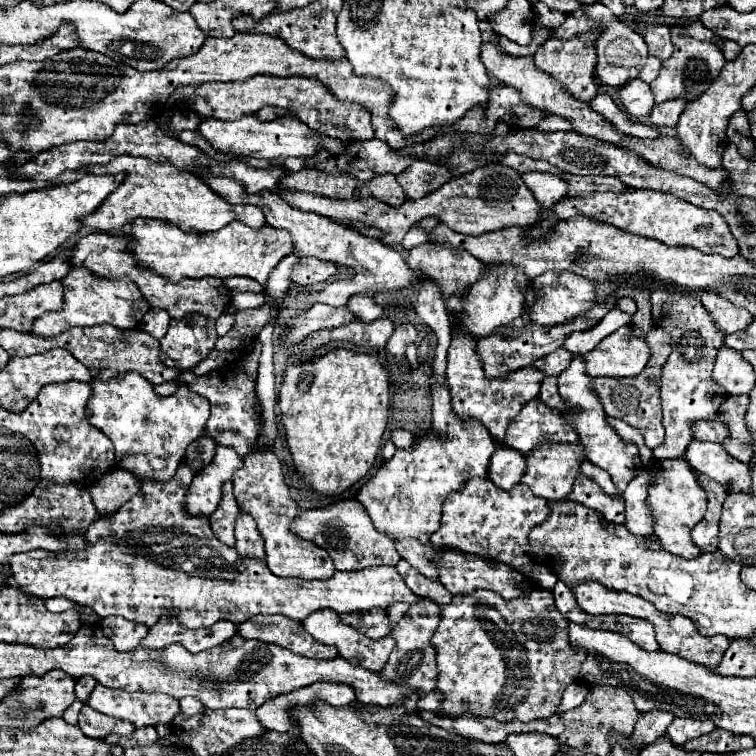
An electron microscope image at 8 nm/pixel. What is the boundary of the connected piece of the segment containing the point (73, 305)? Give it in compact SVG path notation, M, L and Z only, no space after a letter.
M71 268L69 274L61 280L61 284L63 284L65 306L57 312L49 312L37 318L37 322L33 322L33 330L31 330L33 334L53 338L73 326L85 328L85 326L95 326L95 324L111 324L117 328L137 328L143 316L147 314L147 310L151 308L147 300L143 298L143 294L139 292L139 288L129 278L107 280L107 278L91 274L85 268Z

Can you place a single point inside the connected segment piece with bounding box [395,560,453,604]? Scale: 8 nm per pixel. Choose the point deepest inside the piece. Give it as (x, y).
(419, 584)

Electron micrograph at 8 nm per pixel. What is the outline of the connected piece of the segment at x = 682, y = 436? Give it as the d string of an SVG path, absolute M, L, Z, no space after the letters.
M651 294L651 316L657 328L671 334L671 354L661 372L661 402L665 444L653 450L655 458L683 458L687 444L693 438L691 426L695 420L711 420L717 416L719 404L727 398L725 390L711 380L717 350L723 344L723 334L715 328L703 304L693 296Z

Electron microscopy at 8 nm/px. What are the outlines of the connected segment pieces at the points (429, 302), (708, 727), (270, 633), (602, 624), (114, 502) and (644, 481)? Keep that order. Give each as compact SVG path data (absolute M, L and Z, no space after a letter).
M425 280L421 284L419 298L415 300L415 310L419 318L435 332L437 346L433 354L433 378L443 384L445 382L445 364L447 364L447 348L451 346L451 328L445 302L439 296L439 286Z
M675 718L669 728L667 728L667 736L677 744L683 746L685 742L689 742L691 738L709 734L713 730L713 722L703 722L703 720L691 720L691 718Z
M259 614L257 618L249 618L249 622L237 626L237 634L241 634L243 638L255 638L289 648L291 652L307 658L325 660L337 656L337 650L333 646L319 644L303 628L301 622L293 622L283 614Z
M573 610L563 614L569 622L575 624L585 624L589 628L605 628L605 630L615 630L625 634L629 640L633 640L637 646L641 646L647 652L659 650L657 638L653 624L645 622L643 618L629 618L629 616L615 616L615 614L603 614L603 616L593 616L585 614L583 610Z
M115 466L89 488L97 514L101 516L119 510L133 494L137 494L139 486L141 482L133 474Z
M643 470L637 478L633 478L629 482L629 486L623 492L623 500L625 500L625 528L629 528L631 534L641 534L641 536L653 534L653 520L651 520L649 508L645 504L649 476L651 474L647 470Z

